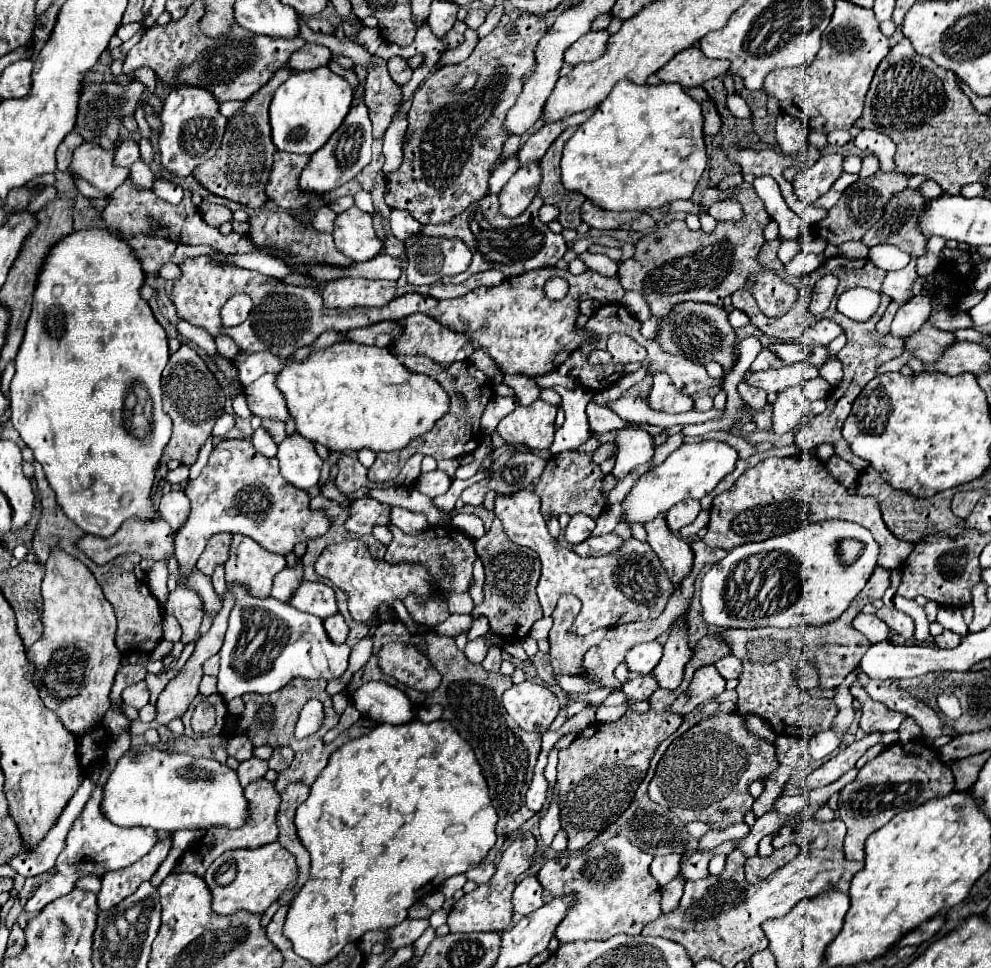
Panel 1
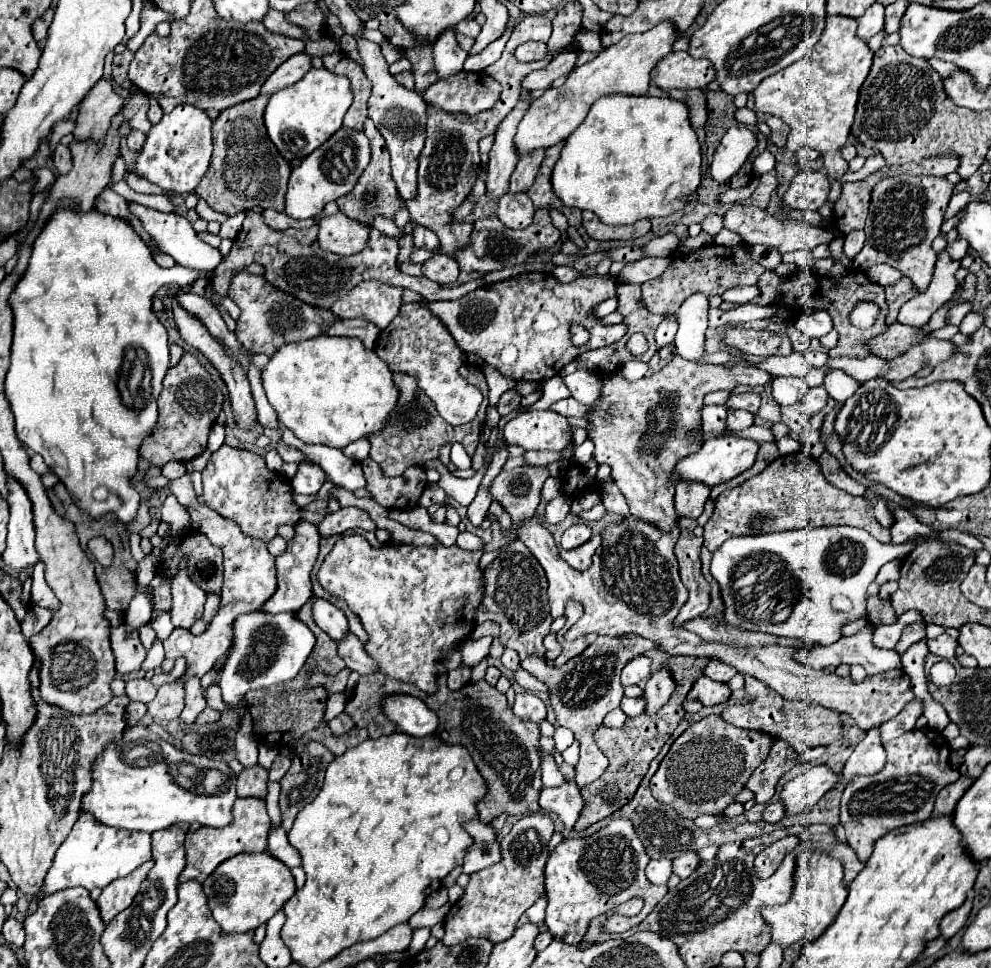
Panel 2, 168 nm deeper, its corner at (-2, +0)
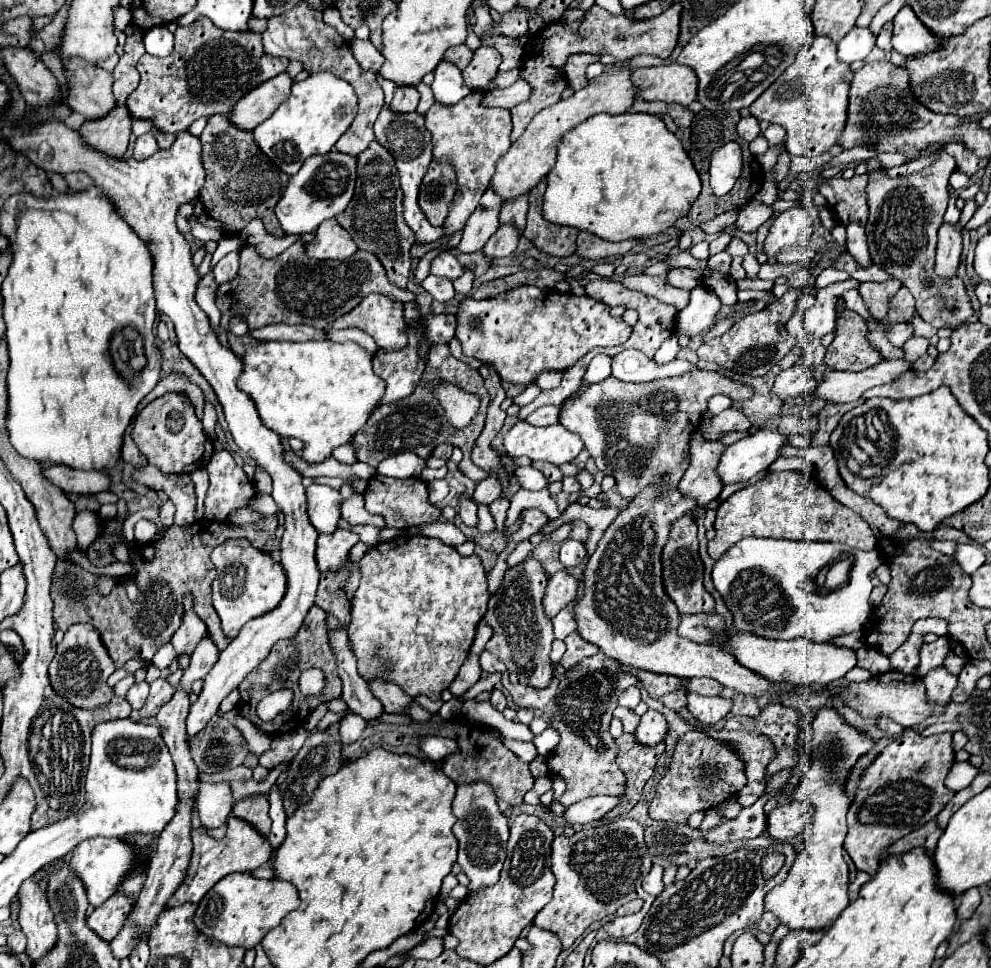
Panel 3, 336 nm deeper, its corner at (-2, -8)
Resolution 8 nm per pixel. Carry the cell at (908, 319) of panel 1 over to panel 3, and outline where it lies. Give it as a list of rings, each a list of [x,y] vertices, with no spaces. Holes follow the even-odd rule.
[[[944,223],[938,231],[938,247],[936,247],[936,273],[940,277],[956,275],[958,261],[962,251],[962,227],[960,223]]]

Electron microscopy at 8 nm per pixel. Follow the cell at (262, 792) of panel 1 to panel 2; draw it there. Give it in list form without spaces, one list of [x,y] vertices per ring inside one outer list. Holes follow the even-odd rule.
[[[238,797],[234,803],[234,819],[230,825],[222,829],[200,827],[196,833],[188,833],[184,841],[186,849],[186,867],[180,873],[180,883],[184,881],[198,881],[202,883],[222,861],[238,853],[260,853],[266,849],[270,831],[270,819],[266,813],[266,801],[260,797]]]

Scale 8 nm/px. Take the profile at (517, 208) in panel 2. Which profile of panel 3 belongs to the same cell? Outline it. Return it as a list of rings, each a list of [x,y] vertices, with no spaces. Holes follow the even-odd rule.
[[[500,225],[500,229],[488,239],[488,243],[482,247],[484,257],[500,259],[508,257],[518,245],[518,231],[514,225]]]

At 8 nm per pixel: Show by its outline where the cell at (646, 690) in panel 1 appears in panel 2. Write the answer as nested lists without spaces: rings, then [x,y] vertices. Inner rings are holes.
[[[624,697],[622,703],[620,703],[620,709],[628,715],[628,717],[636,717],[636,715],[642,715],[644,713],[644,697]]]

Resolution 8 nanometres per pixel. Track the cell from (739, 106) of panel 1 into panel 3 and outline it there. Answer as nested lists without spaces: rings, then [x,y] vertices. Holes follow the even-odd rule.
[[[754,117],[742,119],[742,121],[738,123],[738,135],[740,135],[746,143],[754,141],[754,139],[760,135],[760,125],[758,125],[758,121],[756,121]]]

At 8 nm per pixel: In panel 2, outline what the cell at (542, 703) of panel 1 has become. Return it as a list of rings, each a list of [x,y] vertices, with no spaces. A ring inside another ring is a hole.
[[[524,691],[524,693],[516,695],[512,713],[516,717],[528,719],[528,721],[532,721],[536,725],[540,725],[542,721],[546,721],[546,705],[544,705],[544,701],[538,695],[530,693],[530,691]]]

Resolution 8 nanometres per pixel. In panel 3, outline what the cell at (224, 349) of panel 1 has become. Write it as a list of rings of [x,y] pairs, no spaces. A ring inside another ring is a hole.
[[[298,241],[274,259],[258,257],[252,247],[240,249],[240,273],[234,281],[220,285],[216,293],[216,305],[222,311],[220,327],[224,331],[228,329],[232,315],[242,315],[251,330],[270,323],[302,323],[316,329],[326,329],[374,291],[386,295],[392,301],[414,301],[414,293],[402,291],[388,281],[386,271],[376,255],[356,251],[352,259],[316,261],[306,257],[304,243]]]

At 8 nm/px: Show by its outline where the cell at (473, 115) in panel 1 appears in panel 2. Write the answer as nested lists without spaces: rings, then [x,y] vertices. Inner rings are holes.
[[[528,15],[518,25],[514,25],[502,57],[494,65],[484,69],[484,73],[492,75],[502,85],[500,101],[492,109],[486,109],[484,113],[478,113],[472,117],[464,117],[464,113],[460,113],[460,117],[452,117],[450,113],[440,113],[440,109],[432,109],[432,105],[428,105],[426,145],[418,157],[418,193],[412,201],[406,201],[406,207],[410,213],[410,221],[430,227],[438,235],[438,239],[442,243],[442,251],[448,255],[452,255],[452,251],[466,245],[468,237],[472,233],[472,225],[458,221],[454,217],[454,211],[470,195],[470,191],[476,183],[476,165],[480,163],[478,141],[484,135],[494,135],[498,123],[514,109],[514,105],[518,103],[518,97],[520,97],[520,81],[528,73],[548,65],[548,61],[530,61],[530,63],[516,61],[514,51],[518,45],[522,45],[526,41],[546,43],[550,39],[550,33],[552,33],[552,23],[544,15]]]

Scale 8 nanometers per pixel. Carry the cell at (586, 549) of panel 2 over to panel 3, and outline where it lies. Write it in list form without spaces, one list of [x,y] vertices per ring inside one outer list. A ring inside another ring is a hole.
[[[560,571],[550,577],[548,589],[546,589],[546,595],[542,601],[544,611],[548,613],[550,619],[554,619],[558,615],[558,611],[564,609],[574,599],[576,589],[578,589],[578,579],[574,579],[566,571]]]

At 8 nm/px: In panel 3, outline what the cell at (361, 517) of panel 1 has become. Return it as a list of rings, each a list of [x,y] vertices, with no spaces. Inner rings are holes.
[[[336,529],[334,535],[320,535],[316,541],[316,563],[320,571],[338,573],[346,563],[350,549],[358,543],[358,535],[348,529]]]

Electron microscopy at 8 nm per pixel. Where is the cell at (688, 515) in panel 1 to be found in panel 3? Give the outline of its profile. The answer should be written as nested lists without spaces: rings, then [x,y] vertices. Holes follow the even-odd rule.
[[[700,431],[692,433],[690,467],[686,469],[678,487],[684,495],[694,497],[700,507],[716,499],[724,487],[724,483],[720,483],[720,475],[716,473],[716,465],[724,449],[726,449],[724,443],[704,441],[700,437]]]

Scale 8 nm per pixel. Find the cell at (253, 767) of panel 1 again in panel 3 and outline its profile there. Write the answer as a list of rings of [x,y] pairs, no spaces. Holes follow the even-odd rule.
[[[252,795],[244,801],[238,801],[232,811],[238,819],[250,823],[260,835],[270,835],[270,817],[268,817],[268,797],[266,795]]]

